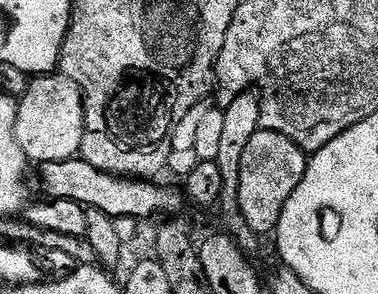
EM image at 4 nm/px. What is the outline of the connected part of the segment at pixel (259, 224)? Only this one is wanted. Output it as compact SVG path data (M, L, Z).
M256 132L250 138L246 151L242 153L242 178L238 186L238 202L242 218L255 232L257 237L275 233L278 222L282 218L282 210L286 210L286 202L294 190L298 190L298 182L308 169L309 157L294 141L286 138L286 134L277 132Z

